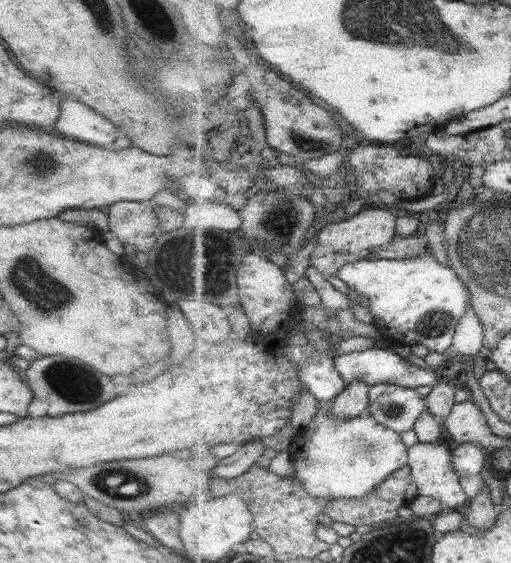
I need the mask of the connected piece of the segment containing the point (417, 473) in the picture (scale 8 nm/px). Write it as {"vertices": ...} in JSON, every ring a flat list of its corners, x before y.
{"vertices":[[418,443,409,447,409,465,419,494,439,500,446,510,458,510,469,495,462,488,461,478,454,468,452,448,442,443]]}

